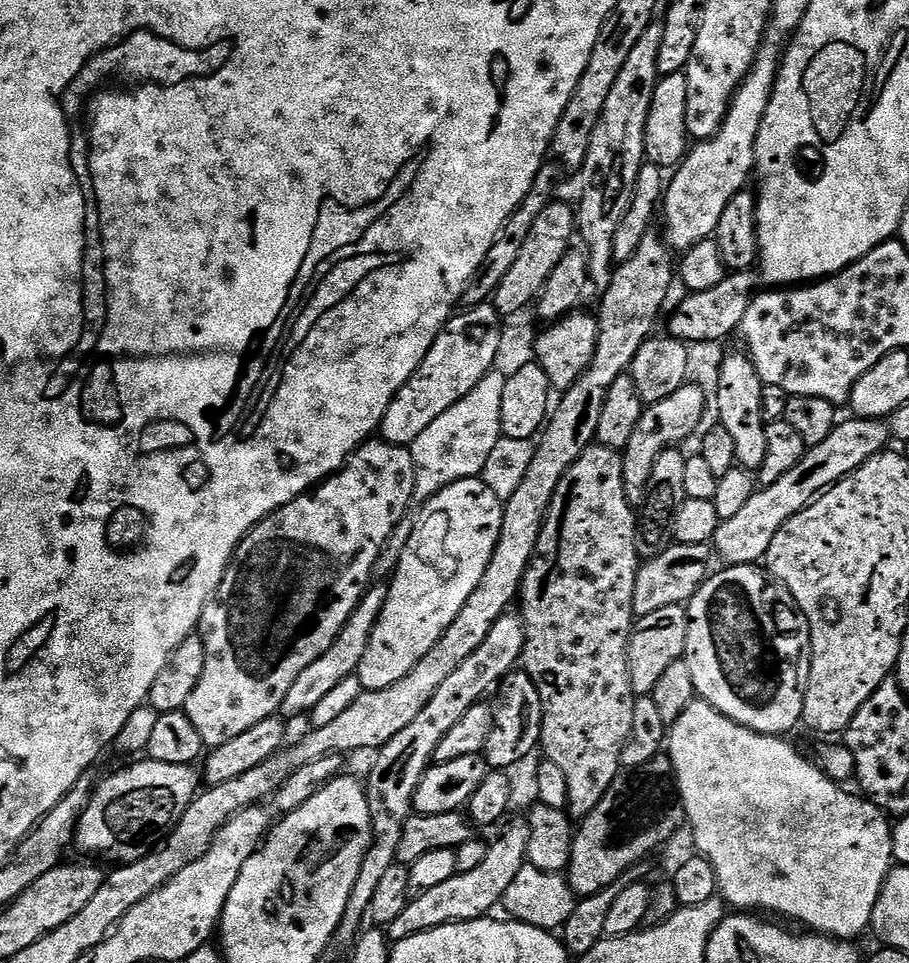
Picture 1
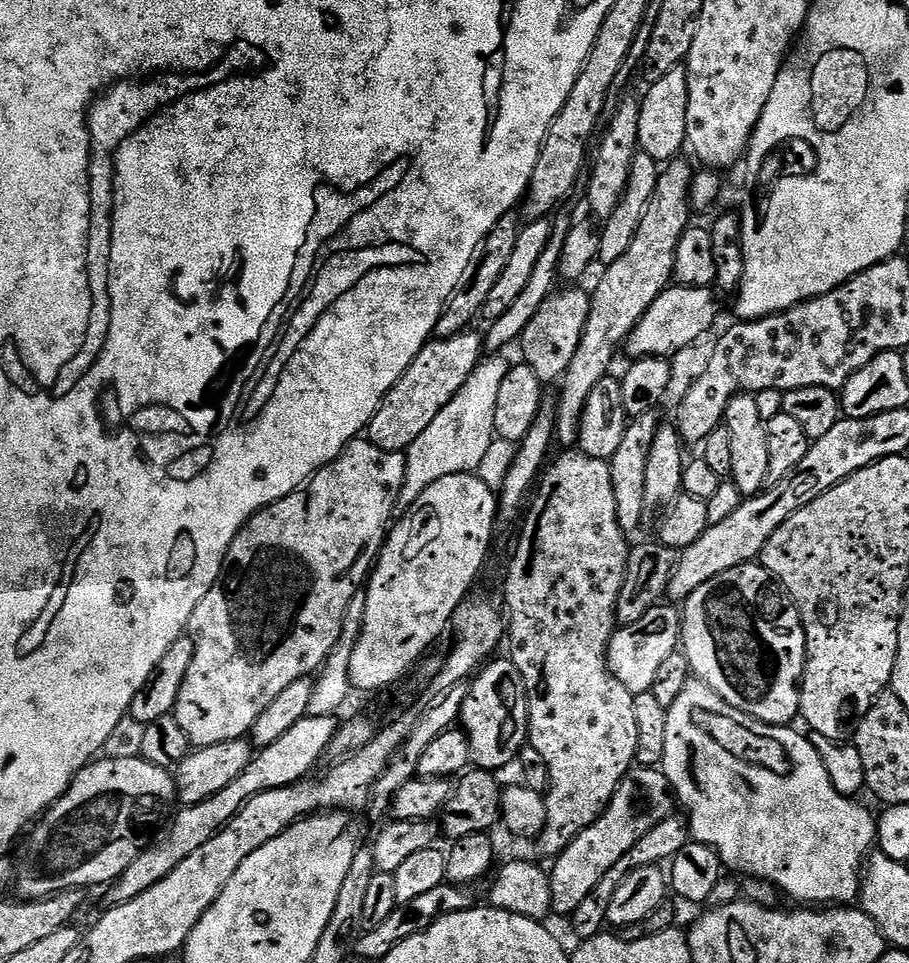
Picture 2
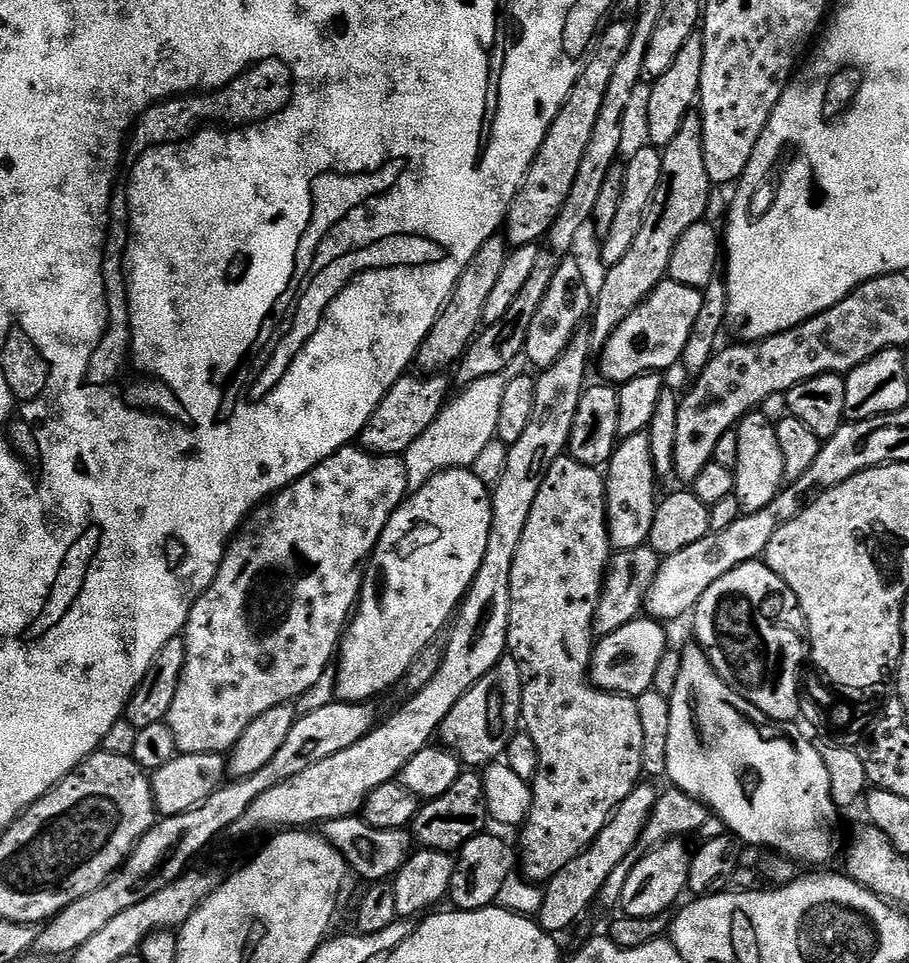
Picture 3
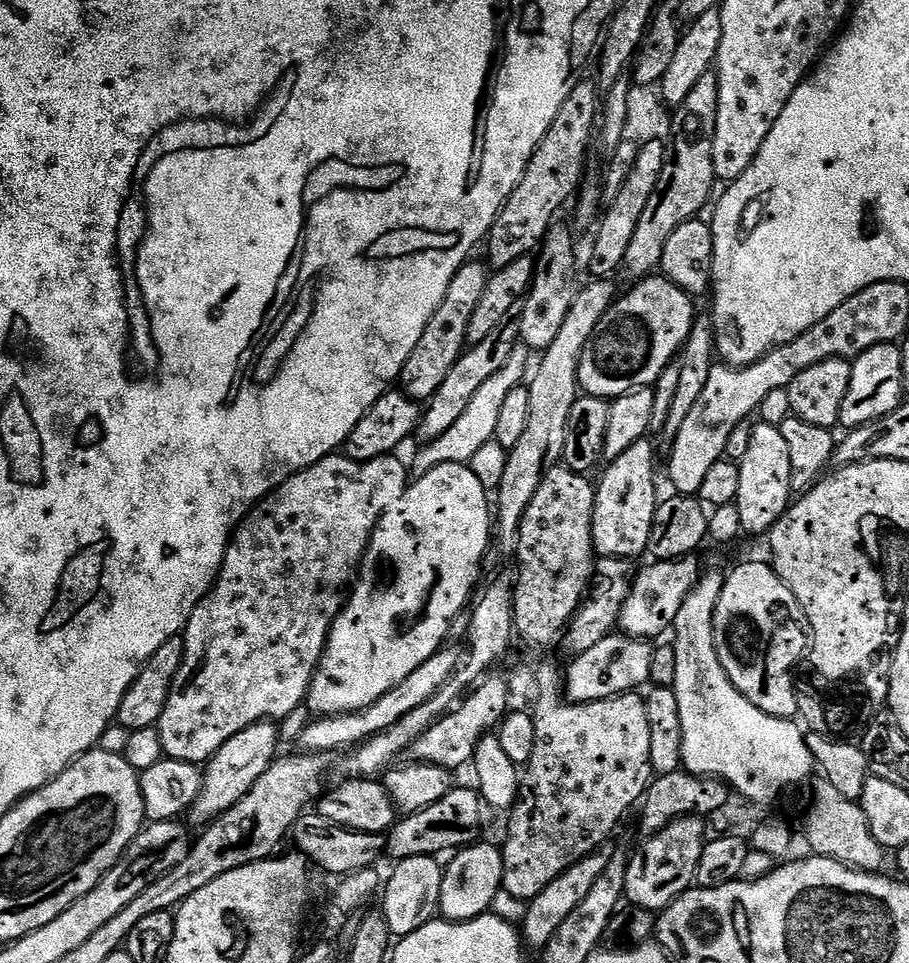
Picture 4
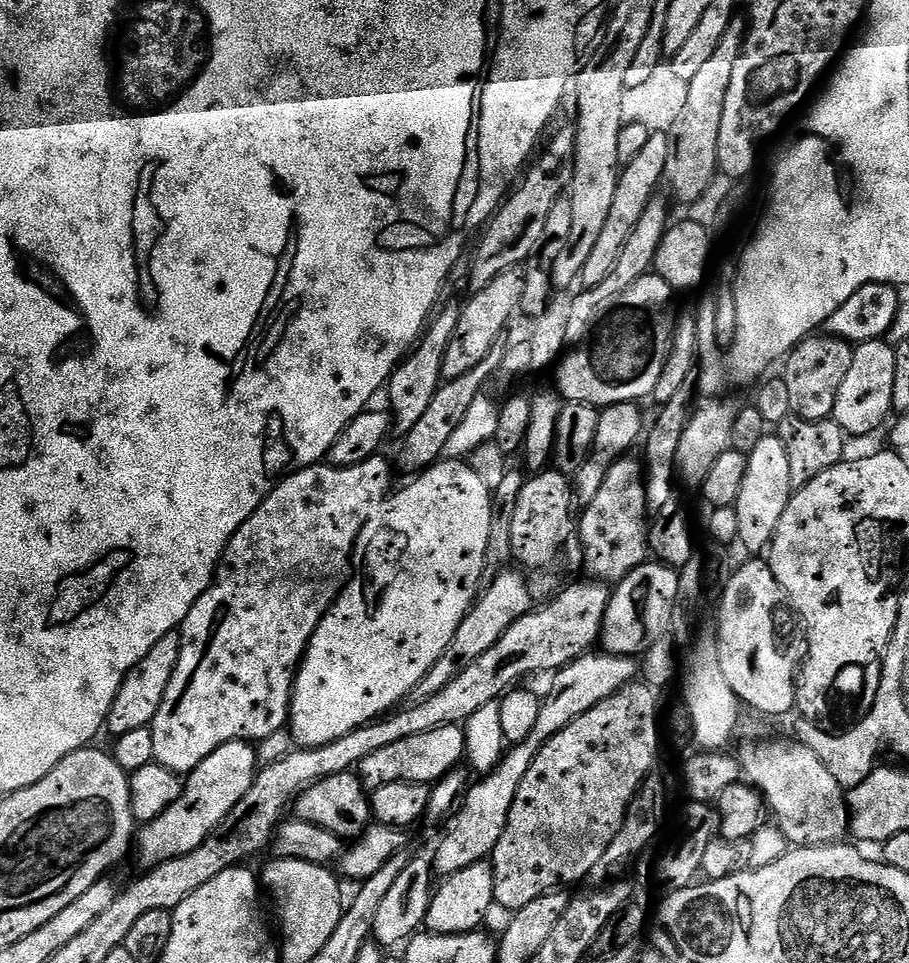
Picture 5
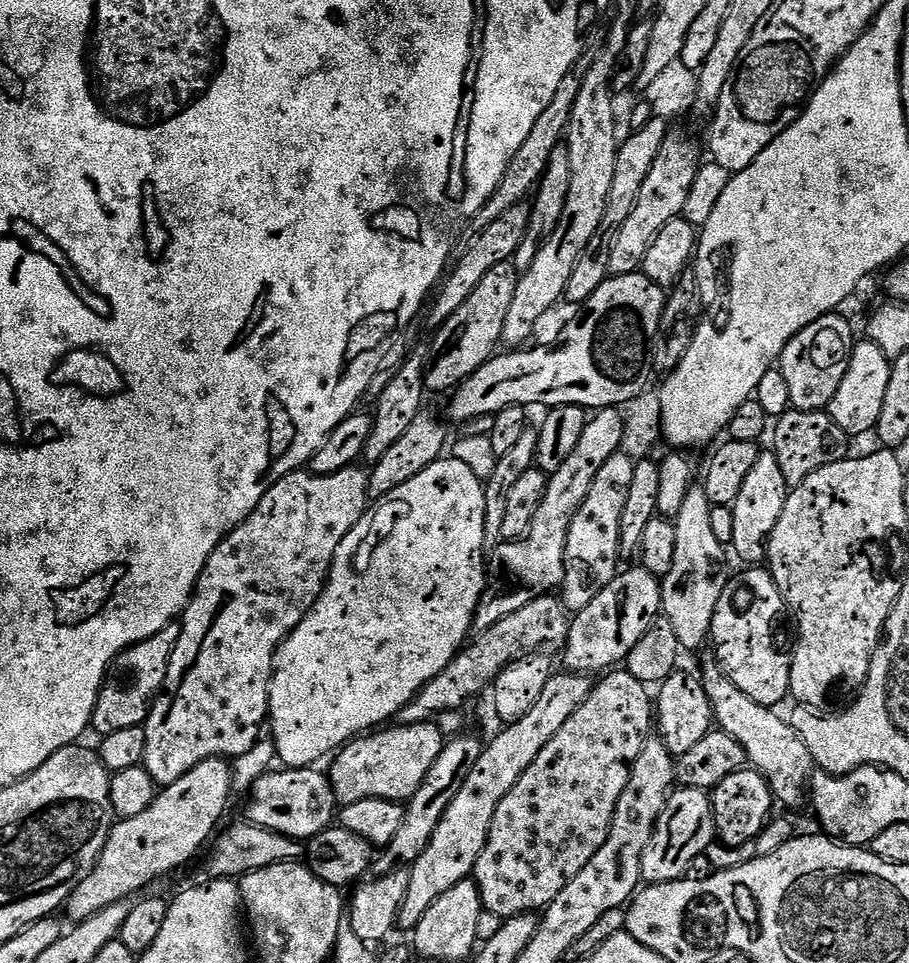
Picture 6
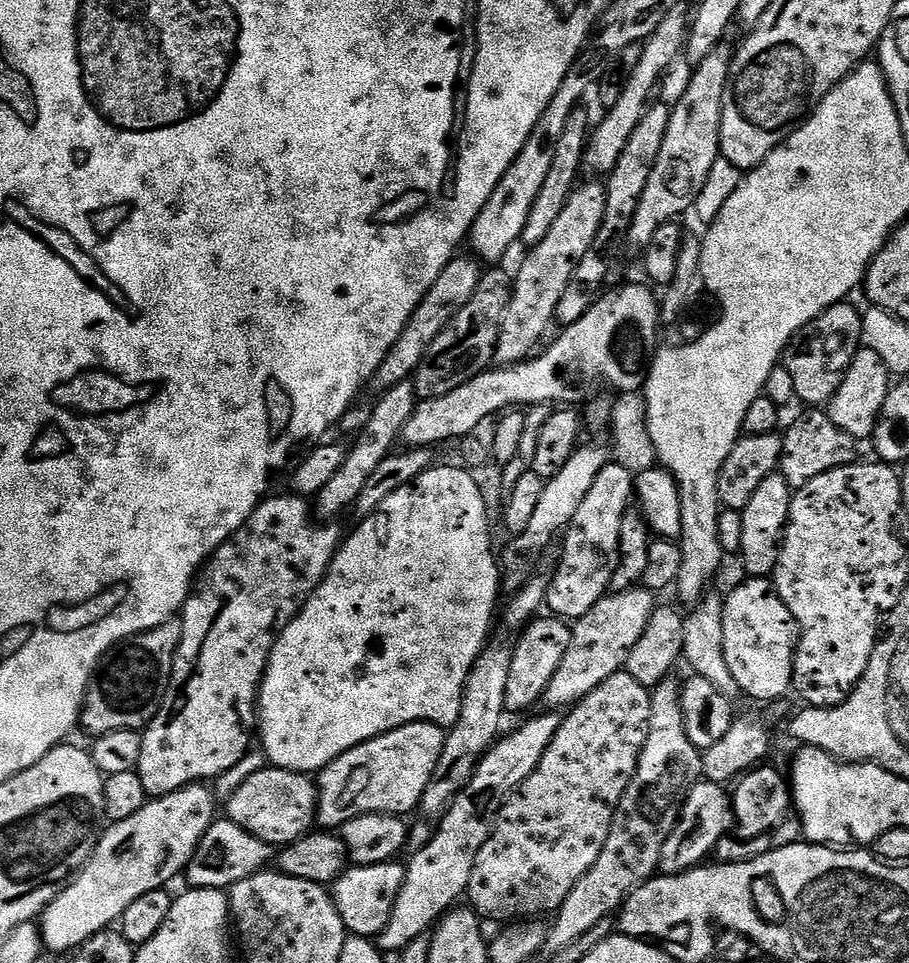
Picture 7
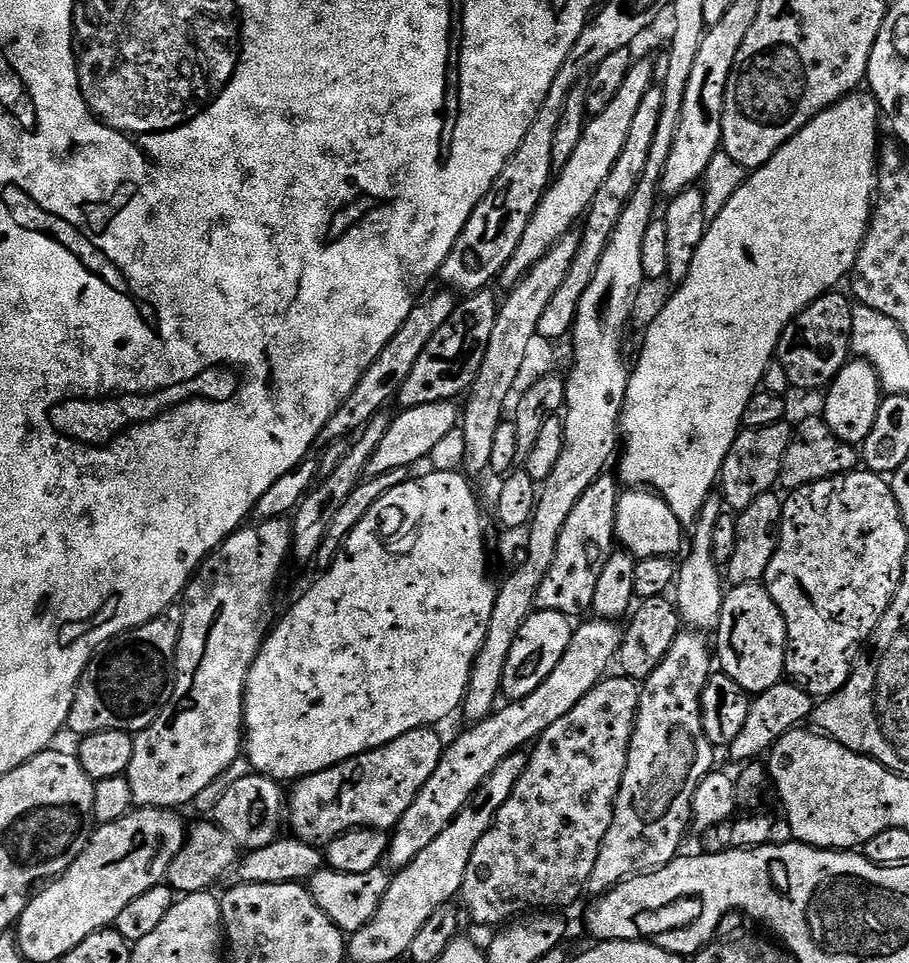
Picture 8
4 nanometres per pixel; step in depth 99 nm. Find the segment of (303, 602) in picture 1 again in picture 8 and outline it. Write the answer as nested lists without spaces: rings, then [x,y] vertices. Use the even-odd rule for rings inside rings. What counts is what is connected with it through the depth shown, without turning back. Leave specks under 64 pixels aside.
[[[287,519],[252,522],[237,528],[189,580],[182,600],[184,621],[176,651],[176,682],[172,686],[172,697],[150,727],[135,733],[132,742],[134,754],[126,775],[133,805],[140,808],[183,809],[183,804],[195,802],[202,789],[214,782],[214,778],[218,778],[230,762],[241,759],[246,744],[246,682],[250,666],[264,645],[264,637],[273,623],[272,595],[276,592],[284,563],[289,563],[291,550],[292,526]]]

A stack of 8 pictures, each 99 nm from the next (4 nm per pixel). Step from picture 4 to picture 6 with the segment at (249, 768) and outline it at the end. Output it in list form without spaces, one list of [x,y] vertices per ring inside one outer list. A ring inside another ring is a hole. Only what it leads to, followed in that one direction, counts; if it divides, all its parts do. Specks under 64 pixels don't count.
[[[227,759],[207,760],[194,766],[190,774],[167,785],[155,802],[138,814],[138,818],[113,823],[112,833],[108,835],[100,859],[86,882],[74,890],[67,902],[66,912],[73,916],[73,921],[88,920],[100,910],[106,910],[106,906],[132,898],[135,892],[150,887],[155,880],[190,863],[199,854],[200,847],[208,839],[213,839],[217,831],[216,823],[223,818],[228,799],[233,799],[233,796],[232,769]]]

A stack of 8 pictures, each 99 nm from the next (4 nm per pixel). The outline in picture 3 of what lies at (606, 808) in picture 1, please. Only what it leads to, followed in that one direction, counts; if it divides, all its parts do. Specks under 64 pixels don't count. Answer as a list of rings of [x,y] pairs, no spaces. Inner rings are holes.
[[[641,782],[616,808],[616,812],[608,819],[608,824],[594,838],[594,842],[578,858],[574,858],[552,880],[547,881],[544,888],[542,906],[538,913],[540,928],[549,934],[560,934],[563,928],[568,928],[588,907],[597,903],[600,892],[604,888],[606,878],[610,878],[610,870],[634,850],[642,830],[646,830],[646,822],[650,822],[650,814],[656,805],[658,788],[655,783]],[[648,783],[648,784],[647,784]]]

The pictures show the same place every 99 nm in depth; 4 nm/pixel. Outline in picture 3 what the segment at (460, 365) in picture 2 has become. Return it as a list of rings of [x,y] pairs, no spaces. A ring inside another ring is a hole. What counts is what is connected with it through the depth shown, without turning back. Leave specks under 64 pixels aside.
[[[405,374],[382,398],[382,402],[370,414],[370,422],[360,431],[358,437],[359,447],[374,456],[400,456],[409,446],[438,418],[449,399],[447,375],[444,374]]]

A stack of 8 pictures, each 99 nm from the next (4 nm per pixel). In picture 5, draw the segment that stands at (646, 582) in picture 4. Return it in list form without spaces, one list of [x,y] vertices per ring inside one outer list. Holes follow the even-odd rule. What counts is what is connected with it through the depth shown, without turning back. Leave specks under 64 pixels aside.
[[[659,562],[639,564],[629,576],[615,585],[608,597],[598,633],[599,647],[612,656],[635,657],[663,633],[660,632],[663,628],[665,631],[679,590],[680,577],[675,567]]]

